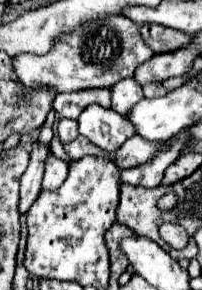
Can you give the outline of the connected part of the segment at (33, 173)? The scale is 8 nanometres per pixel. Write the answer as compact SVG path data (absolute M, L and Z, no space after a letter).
M34 143L34 149L30 153L30 165L20 181L20 205L18 205L20 217L24 217L28 213L28 209L32 207L32 203L38 199L38 195L42 191L44 161L46 161L48 153L50 153L48 147Z

